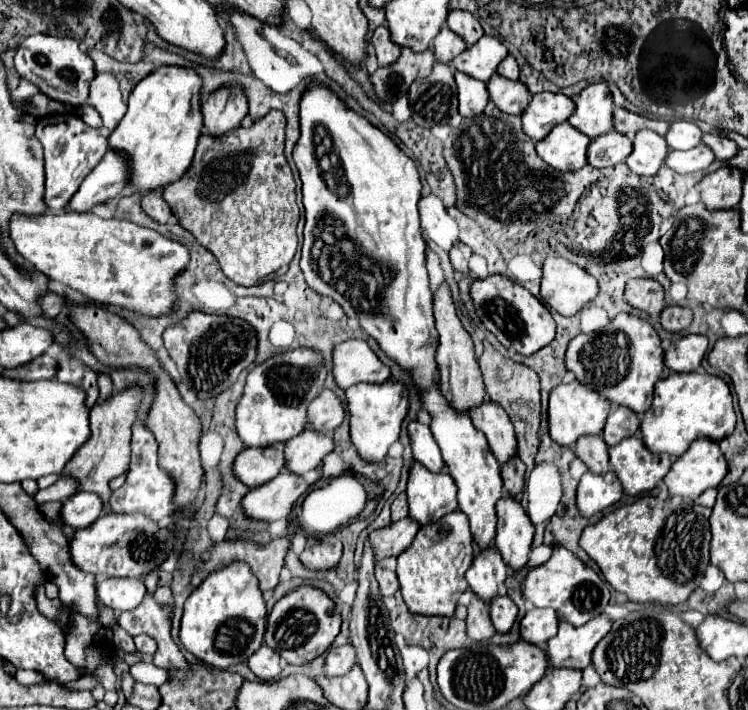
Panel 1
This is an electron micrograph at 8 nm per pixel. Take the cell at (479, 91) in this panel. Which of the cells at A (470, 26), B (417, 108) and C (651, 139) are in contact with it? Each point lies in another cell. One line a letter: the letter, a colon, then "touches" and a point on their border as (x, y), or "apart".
A: apart
B: touches (456, 91)
C: apart

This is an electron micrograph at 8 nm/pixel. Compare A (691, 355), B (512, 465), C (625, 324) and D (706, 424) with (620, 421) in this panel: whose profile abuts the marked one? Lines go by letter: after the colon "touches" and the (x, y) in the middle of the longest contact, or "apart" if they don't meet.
A: apart
B: apart
C: touches (627, 407)
D: touches (639, 425)

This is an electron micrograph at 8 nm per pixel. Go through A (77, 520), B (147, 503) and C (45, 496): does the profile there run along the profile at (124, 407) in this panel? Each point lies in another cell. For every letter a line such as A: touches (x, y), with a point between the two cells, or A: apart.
A: touches (96, 495)
B: touches (130, 446)
C: touches (73, 476)

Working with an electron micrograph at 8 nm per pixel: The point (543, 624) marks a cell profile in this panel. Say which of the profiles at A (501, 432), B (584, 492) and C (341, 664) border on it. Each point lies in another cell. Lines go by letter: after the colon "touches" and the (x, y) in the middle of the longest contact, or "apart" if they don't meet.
A: apart
B: apart
C: apart

